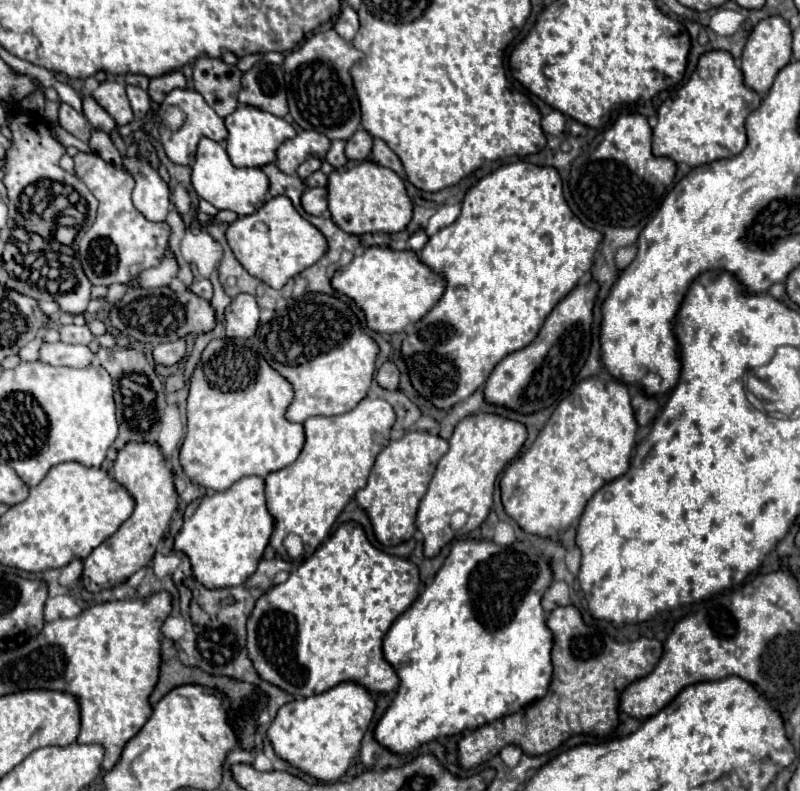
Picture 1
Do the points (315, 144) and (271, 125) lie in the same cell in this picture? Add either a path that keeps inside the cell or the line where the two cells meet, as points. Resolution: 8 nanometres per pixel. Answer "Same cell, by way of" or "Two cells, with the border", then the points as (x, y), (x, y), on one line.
Two cells, with the border (274, 163), (276, 161), (276, 150), (282, 145), (282, 142), (284, 142), (284, 140), (289, 140), (290, 138), (296, 136), (298, 130)

